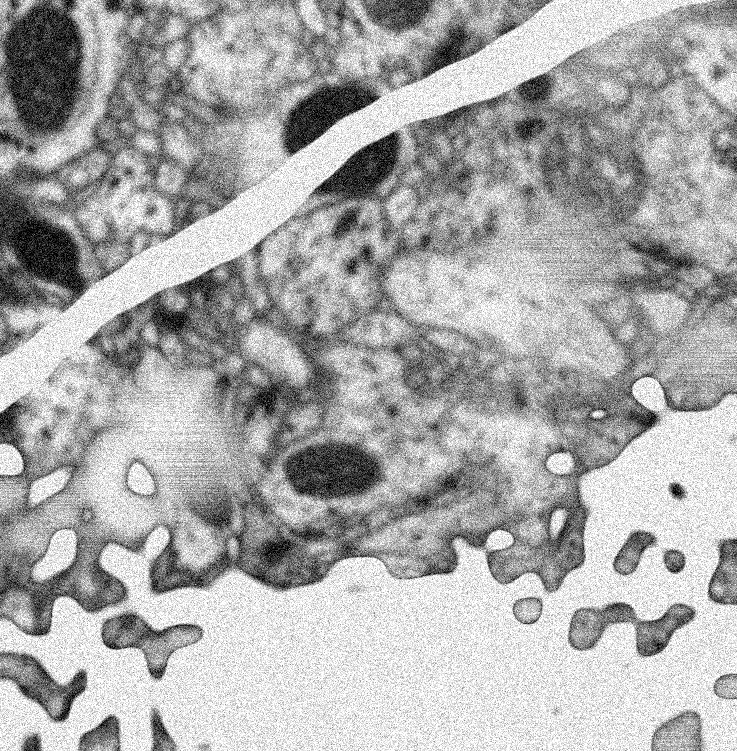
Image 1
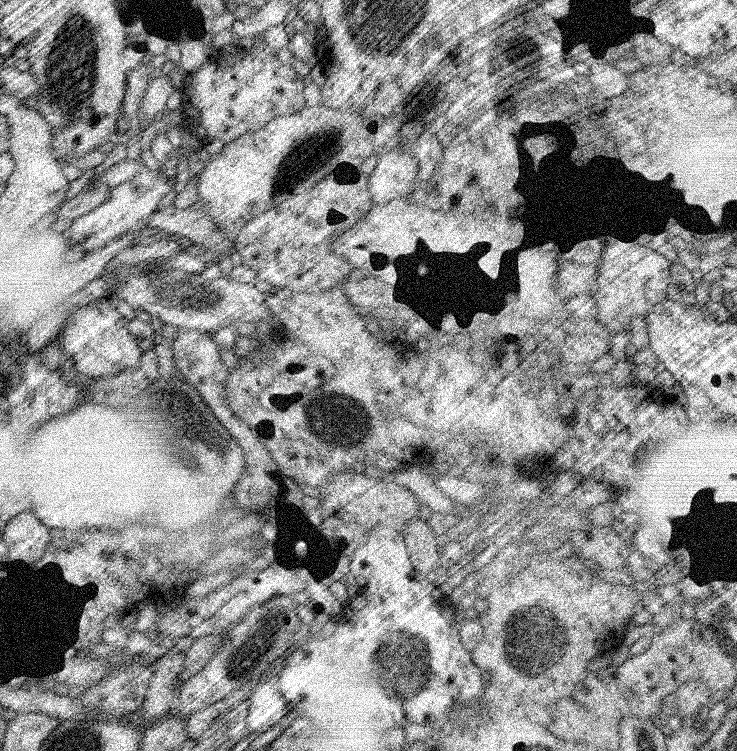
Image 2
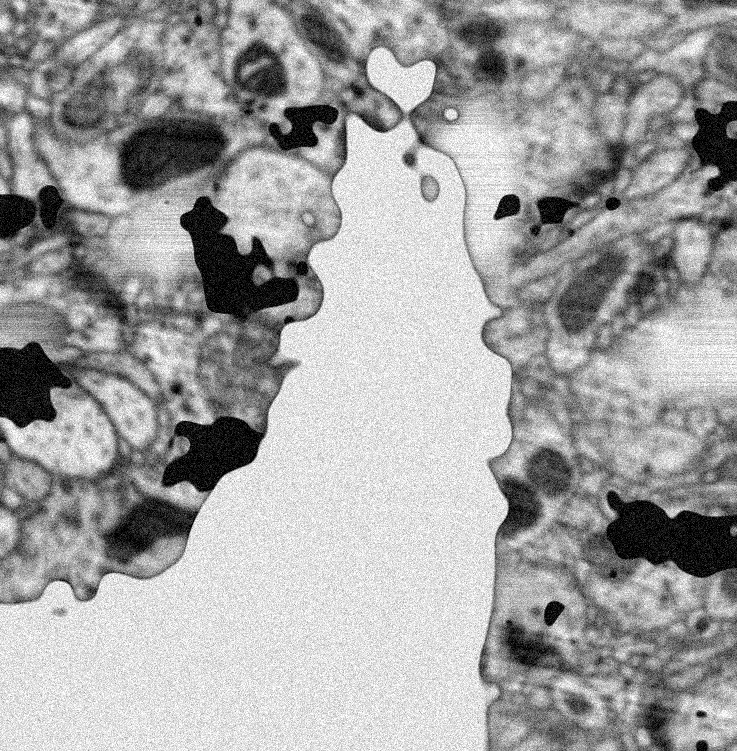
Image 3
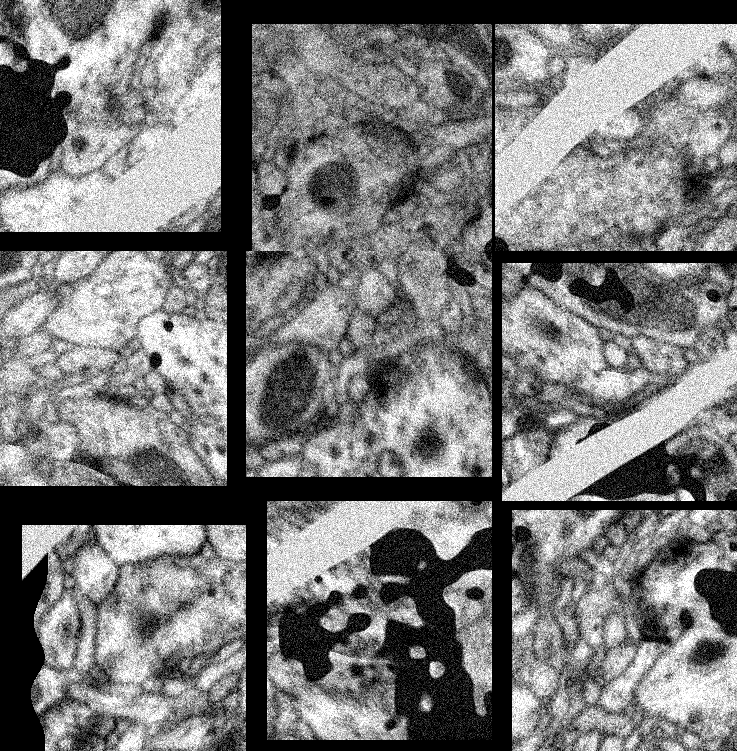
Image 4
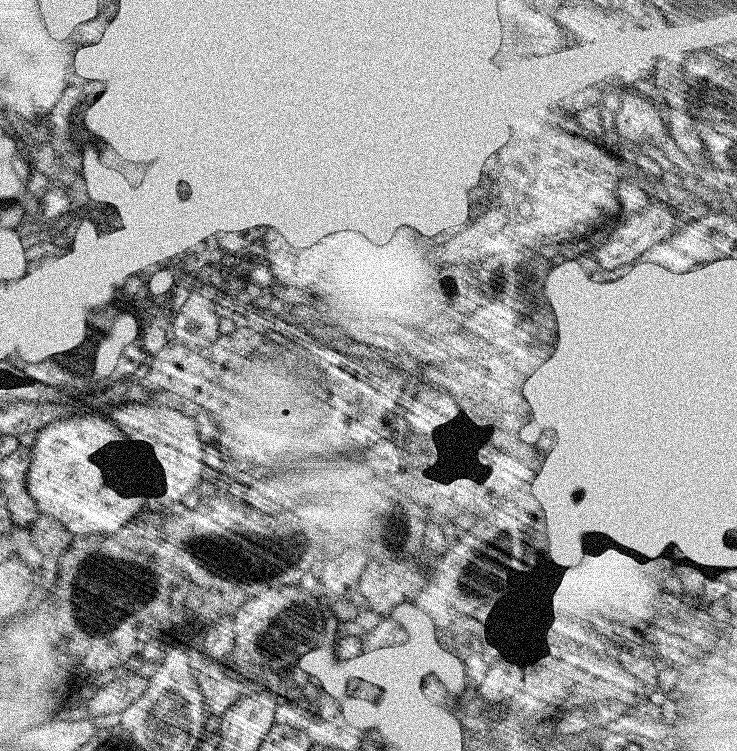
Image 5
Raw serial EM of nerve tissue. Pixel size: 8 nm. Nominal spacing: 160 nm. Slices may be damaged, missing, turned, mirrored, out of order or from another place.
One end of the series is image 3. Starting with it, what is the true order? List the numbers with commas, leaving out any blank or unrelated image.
3, 5, 4, 2, 1

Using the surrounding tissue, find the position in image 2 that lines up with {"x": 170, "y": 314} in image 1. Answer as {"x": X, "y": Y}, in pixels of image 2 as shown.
{"x": 143, "y": 288}

